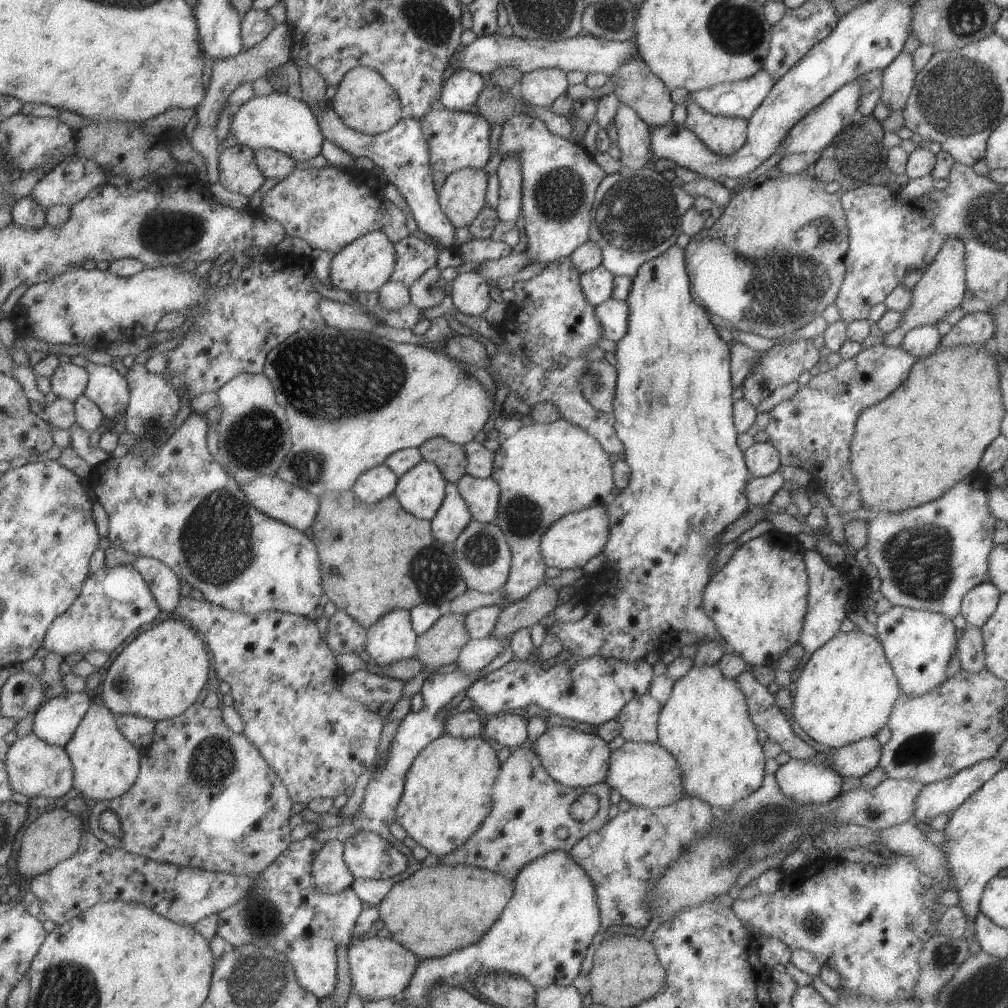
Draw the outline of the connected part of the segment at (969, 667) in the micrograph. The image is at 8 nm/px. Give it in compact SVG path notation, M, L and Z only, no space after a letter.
M967 625L959 635L956 652L960 669L964 672L981 672L984 666L983 640L980 628Z

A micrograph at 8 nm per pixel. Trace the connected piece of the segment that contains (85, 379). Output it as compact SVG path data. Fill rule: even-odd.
M61 364L51 378L52 392L58 399L76 401L85 395L89 385L90 375L86 368L75 364Z

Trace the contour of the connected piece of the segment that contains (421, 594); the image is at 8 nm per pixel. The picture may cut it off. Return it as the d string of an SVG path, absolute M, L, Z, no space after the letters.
M351 489L345 492L329 492L325 496L320 498L320 510L315 524L313 524L312 532L314 537L314 542L317 544L317 550L321 552L321 568L323 568L323 585L325 588L325 595L329 598L331 602L335 604L338 610L343 610L347 612L352 618L359 621L364 627L369 629L376 624L377 620L381 620L381 616L389 614L393 610L405 609L413 610L419 604L437 604L441 608L443 614L451 610L451 605L453 600L456 600L465 594L469 590L469 584L465 582L463 577L463 572L457 559L457 554L455 553L455 542L443 544L435 537L435 532L433 532L433 524L431 520L419 519L412 513L407 512L405 508L401 505L399 498L396 494L377 502L376 504L366 504L364 501L359 499L359 496Z

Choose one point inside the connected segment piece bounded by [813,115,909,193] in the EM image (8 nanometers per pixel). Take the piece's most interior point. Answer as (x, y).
(857, 157)

